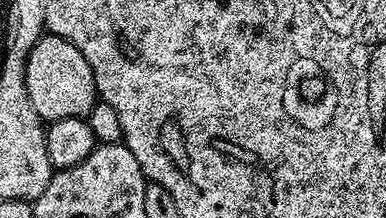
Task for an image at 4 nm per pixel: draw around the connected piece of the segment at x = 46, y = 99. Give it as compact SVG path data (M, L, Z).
M44 34L39 37L25 65L25 86L33 110L44 122L86 118L97 103L93 70L89 62L85 62L85 54L60 36Z

